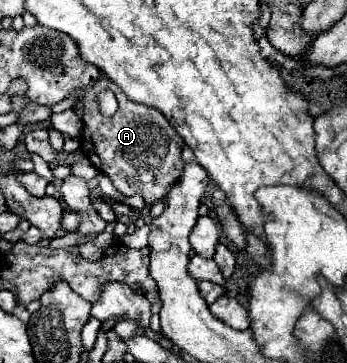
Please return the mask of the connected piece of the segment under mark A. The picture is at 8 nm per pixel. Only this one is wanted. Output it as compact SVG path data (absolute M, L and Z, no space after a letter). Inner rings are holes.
M105 78L105 86L109 88L119 102L119 110L107 118L99 112L97 104L97 92L93 88L87 88L83 94L85 100L85 110L83 110L83 134L81 134L81 152L85 158L105 176L111 178L113 186L123 194L123 196L133 196L137 194L129 184L127 184L127 174L137 174L141 178L141 196L145 198L147 204L155 204L157 200L163 200L167 192L173 188L173 184L179 180L183 172L183 158L181 152L185 148L183 138L175 132L173 124L157 110L149 108L139 102L131 102L115 82Z

